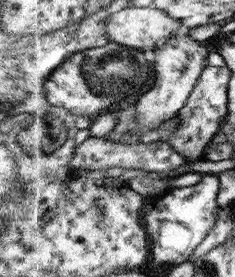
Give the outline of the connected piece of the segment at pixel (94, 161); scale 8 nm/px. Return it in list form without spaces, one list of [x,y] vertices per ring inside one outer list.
[[[91,137],[76,146],[72,166],[76,169],[90,169],[91,171],[105,171],[110,168],[122,167],[126,169],[145,170],[147,172],[170,172],[191,163],[187,156],[180,154],[170,141],[153,142],[150,144],[126,144],[113,141],[105,137]]]

